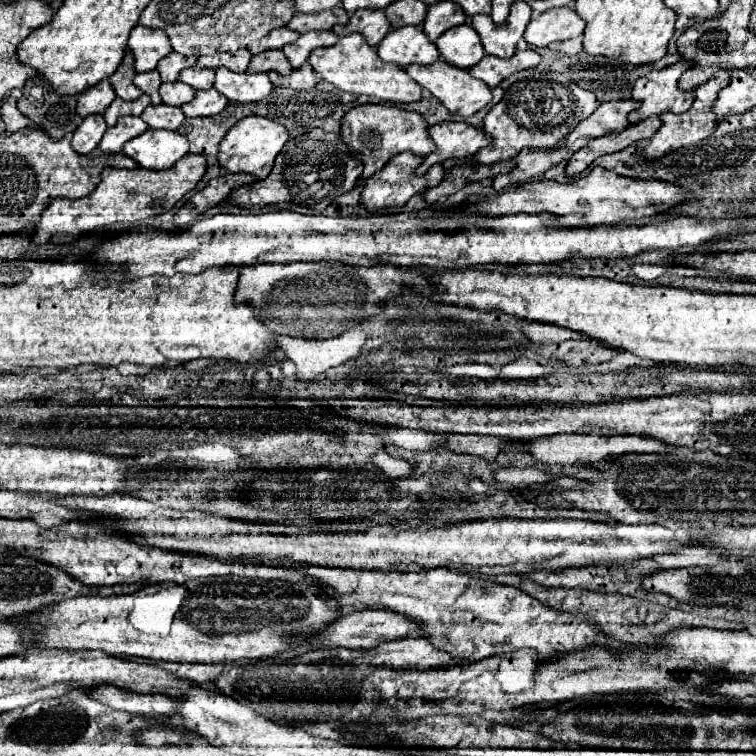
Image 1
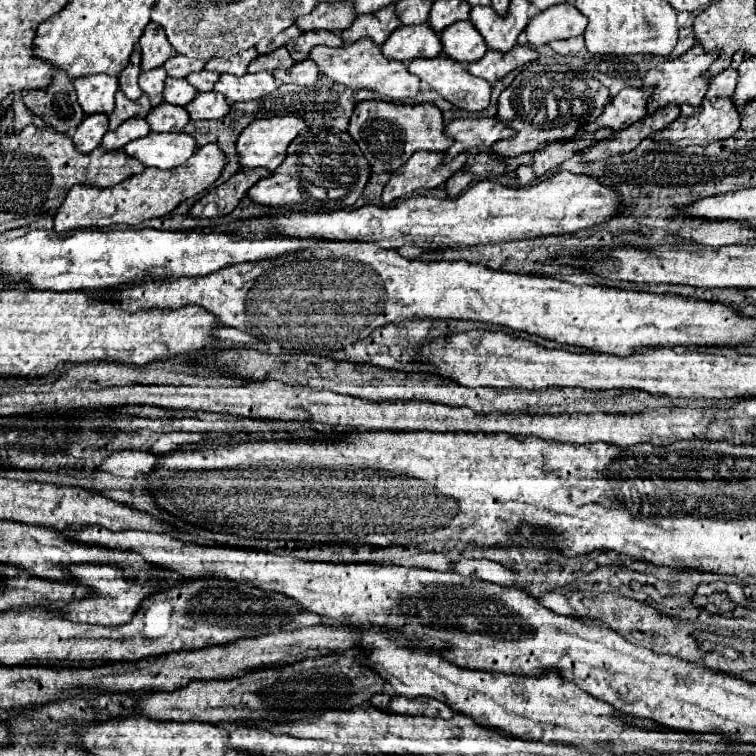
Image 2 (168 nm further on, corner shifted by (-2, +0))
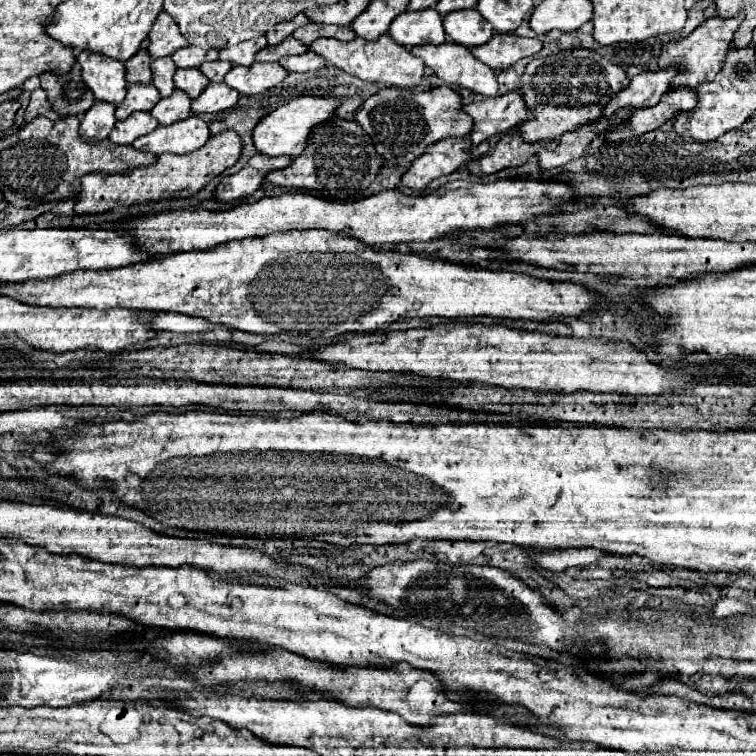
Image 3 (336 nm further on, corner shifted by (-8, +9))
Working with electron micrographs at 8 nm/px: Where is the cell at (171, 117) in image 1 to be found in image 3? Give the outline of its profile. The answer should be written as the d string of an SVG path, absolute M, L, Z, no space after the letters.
M174 89L174 93L166 99L160 99L150 113L158 119L160 125L172 125L176 121L190 117L190 103L192 99L184 95L184 91Z

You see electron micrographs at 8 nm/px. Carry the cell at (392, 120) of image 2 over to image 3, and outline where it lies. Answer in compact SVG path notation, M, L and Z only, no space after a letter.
M434 87L428 91L382 89L358 109L356 121L372 137L376 151L388 163L412 163L428 145L446 137L466 137L472 131L472 117L462 111L460 95L450 87Z

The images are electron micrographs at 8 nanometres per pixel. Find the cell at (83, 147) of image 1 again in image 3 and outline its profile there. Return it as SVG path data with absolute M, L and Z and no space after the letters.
M96 101L92 105L92 111L86 111L82 123L80 123L80 135L84 141L104 141L108 139L116 117L114 117L116 105L106 101Z

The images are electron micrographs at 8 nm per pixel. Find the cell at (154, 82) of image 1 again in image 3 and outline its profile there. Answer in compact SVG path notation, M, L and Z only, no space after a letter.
M162 57L162 59L152 61L152 73L154 73L152 83L156 85L156 89L160 91L162 97L172 95L172 91L174 91L174 81L172 81L174 71L176 71L176 65L170 57Z

